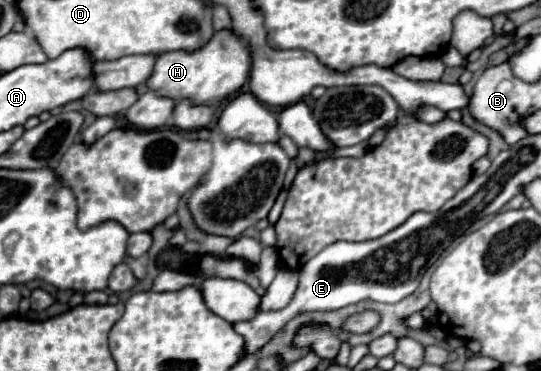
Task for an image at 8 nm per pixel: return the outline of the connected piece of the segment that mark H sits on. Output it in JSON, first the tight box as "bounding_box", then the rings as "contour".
{"bounding_box":[148,30,250,104],"contour":[[[218,30],[214,36],[196,50],[174,50],[164,52],[156,60],[152,78],[148,78],[148,88],[156,94],[170,96],[174,100],[190,98],[196,104],[214,104],[230,94],[236,94],[246,82],[250,72],[250,50],[242,36],[232,30]]]}

